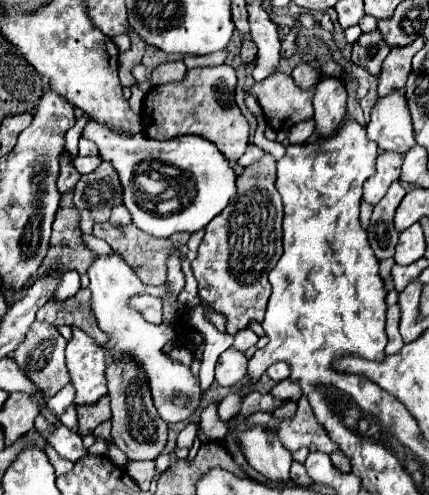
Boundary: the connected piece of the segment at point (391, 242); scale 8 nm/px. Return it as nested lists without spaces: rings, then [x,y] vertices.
[[[396,180],[390,186],[388,194],[374,206],[374,214],[372,214],[370,228],[368,228],[368,240],[370,240],[370,246],[372,246],[378,260],[386,260],[386,258],[394,256],[398,232],[392,224],[392,218],[394,218],[398,204],[404,198],[404,194],[406,194],[406,190]]]

